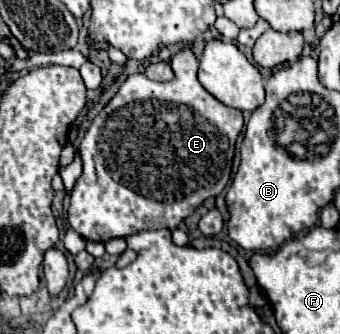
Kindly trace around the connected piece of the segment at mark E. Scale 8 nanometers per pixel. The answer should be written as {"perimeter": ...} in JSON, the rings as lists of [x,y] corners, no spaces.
{"perimeter":[[[191,50],[173,54],[171,68],[175,74],[171,82],[153,82],[145,74],[127,76],[119,92],[85,132],[79,144],[83,174],[73,186],[67,216],[69,226],[85,240],[105,244],[111,238],[127,238],[141,230],[175,230],[197,206],[225,190],[231,178],[235,140],[243,128],[243,116],[237,108],[221,104],[199,84],[197,58]]]}

